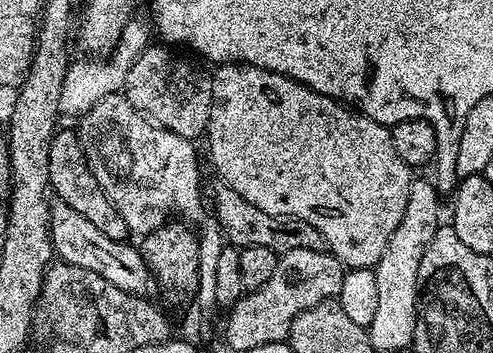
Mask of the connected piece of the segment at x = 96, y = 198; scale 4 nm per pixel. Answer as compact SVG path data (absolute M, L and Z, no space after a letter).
M59 130L50 142L48 153L49 186L58 190L57 198L67 203L76 213L84 213L100 233L105 233L113 239L125 240L128 232L124 217L114 207L113 203L102 193L102 188L95 182L91 164L88 162L88 155L82 152L82 143L70 131Z

